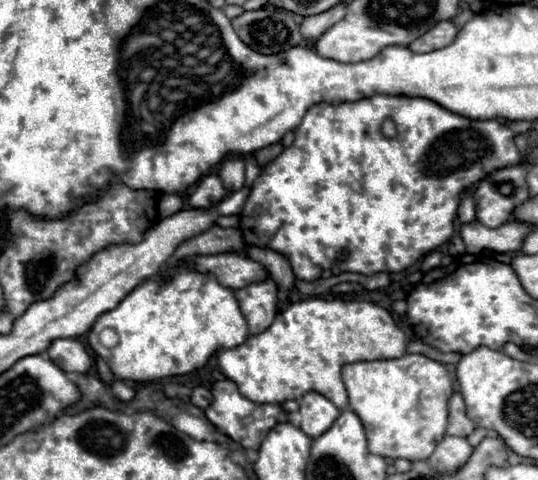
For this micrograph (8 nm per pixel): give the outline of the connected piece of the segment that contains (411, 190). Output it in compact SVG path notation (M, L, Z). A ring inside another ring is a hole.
M373 94L369 98L361 98L355 102L341 102L341 104L329 104L329 102L319 102L311 106L301 122L301 126L295 130L295 142L285 148L275 160L271 160L261 174L257 176L251 194L245 202L245 208L241 212L241 226L239 230L243 232L243 238L249 244L261 246L261 248L271 248L283 254L295 272L297 278L301 280L317 280L323 270L329 270L333 264L337 264L343 272L359 272L359 274L375 274L375 272L387 272L387 274L397 274L407 268L411 268L417 260L427 256L429 252L437 250L449 238L453 236L453 218L457 216L457 206L463 188L479 182L487 172L485 172L485 162L505 162L505 166L517 166L521 162L521 154L515 146L515 134L499 120L471 120L465 116L459 116L437 102L429 98L419 98L419 96L389 96L389 94ZM385 118L391 118L397 126L397 136L395 138L385 138L381 134L381 124Z

